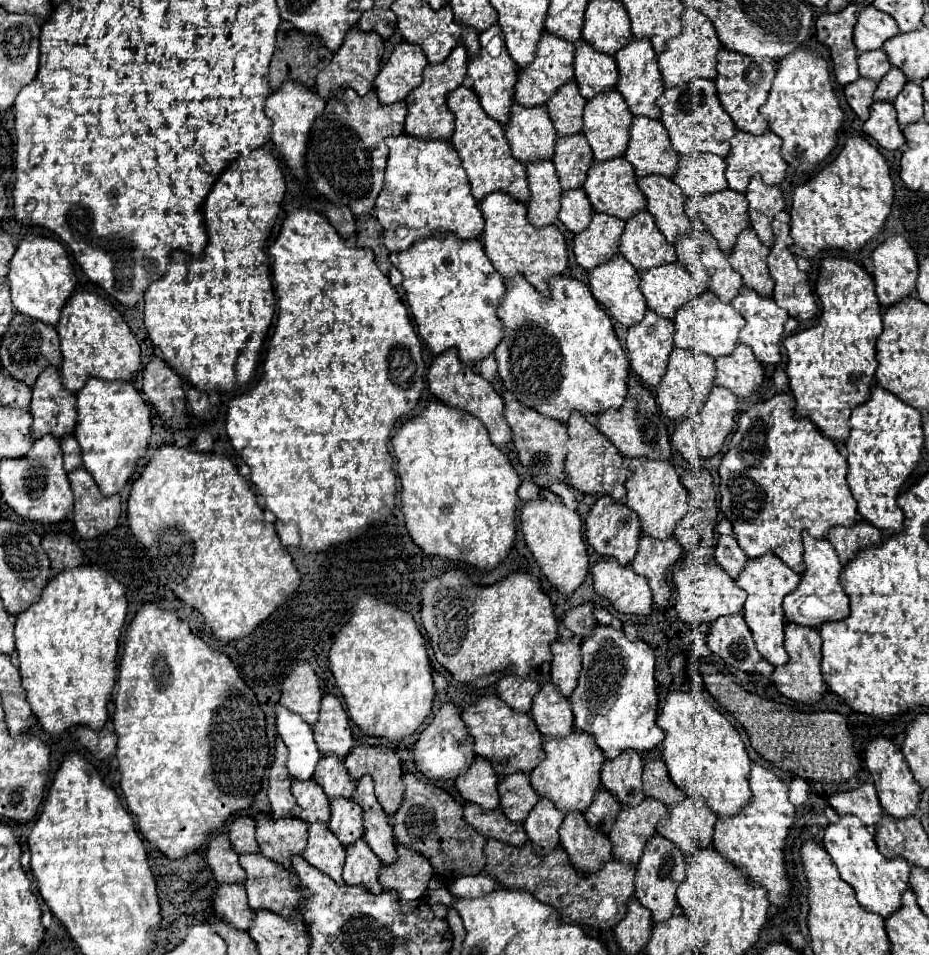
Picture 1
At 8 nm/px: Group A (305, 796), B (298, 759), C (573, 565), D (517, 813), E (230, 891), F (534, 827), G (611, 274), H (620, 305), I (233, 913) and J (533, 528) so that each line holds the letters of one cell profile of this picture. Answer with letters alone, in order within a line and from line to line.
A
B
C J
D
E I
F
G H

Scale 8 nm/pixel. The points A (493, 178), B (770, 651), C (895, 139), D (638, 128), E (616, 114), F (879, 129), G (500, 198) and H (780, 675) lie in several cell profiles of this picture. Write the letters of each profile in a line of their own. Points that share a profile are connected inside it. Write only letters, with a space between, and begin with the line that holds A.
A
B
C F
D
E
G
H

